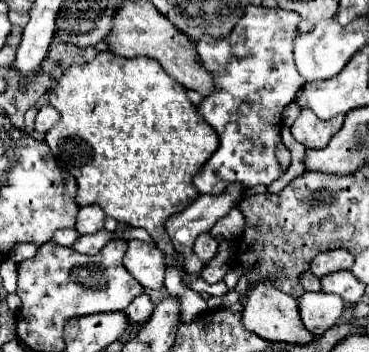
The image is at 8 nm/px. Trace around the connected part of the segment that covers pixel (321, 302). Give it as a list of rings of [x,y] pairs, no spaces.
[[[305,293],[299,299],[299,313],[305,329],[313,335],[321,335],[337,323],[343,313],[343,299],[335,293]]]

